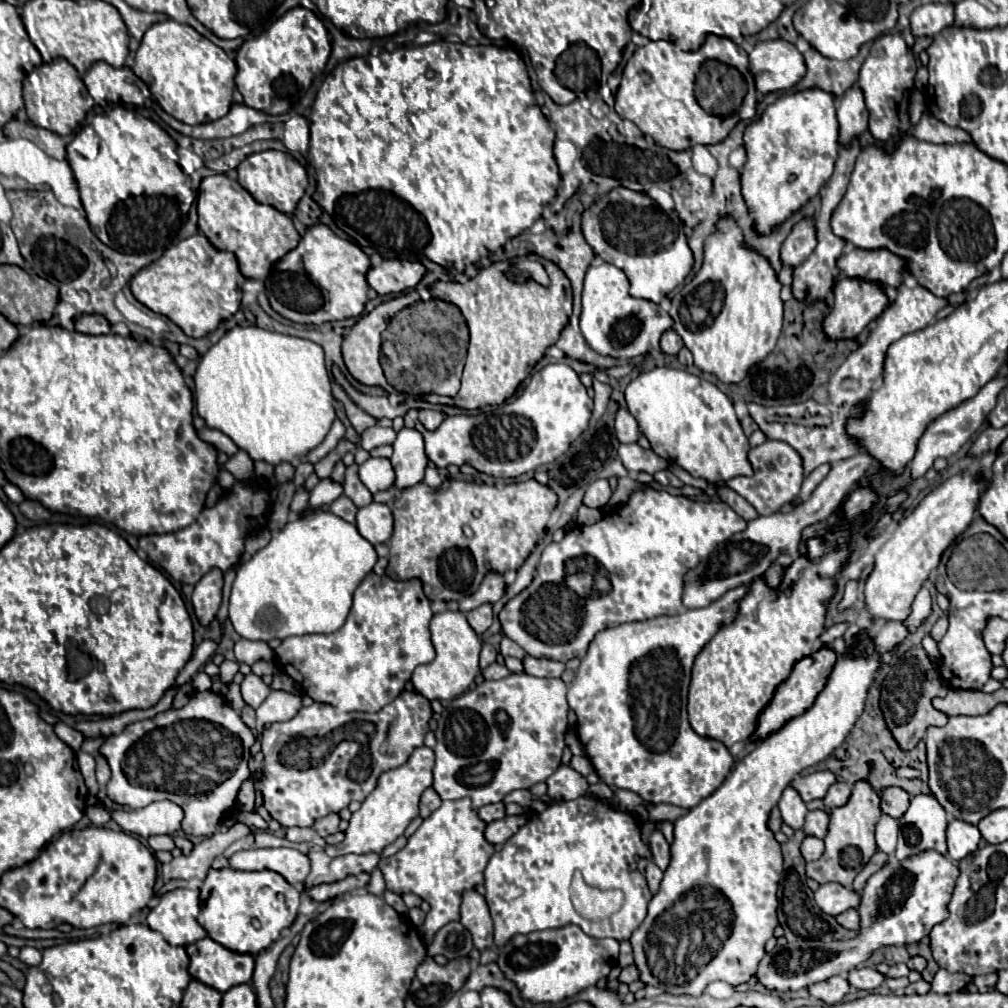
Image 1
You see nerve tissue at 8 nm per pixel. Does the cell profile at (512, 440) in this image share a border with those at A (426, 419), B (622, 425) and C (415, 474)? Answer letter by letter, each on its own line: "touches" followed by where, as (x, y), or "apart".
A: touches (425, 427)
B: apart
C: touches (424, 444)

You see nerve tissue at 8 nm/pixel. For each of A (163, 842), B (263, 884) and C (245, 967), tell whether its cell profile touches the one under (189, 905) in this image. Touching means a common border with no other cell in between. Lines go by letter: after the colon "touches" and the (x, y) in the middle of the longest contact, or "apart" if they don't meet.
A: apart
B: touches (198, 914)
C: touches (196, 941)

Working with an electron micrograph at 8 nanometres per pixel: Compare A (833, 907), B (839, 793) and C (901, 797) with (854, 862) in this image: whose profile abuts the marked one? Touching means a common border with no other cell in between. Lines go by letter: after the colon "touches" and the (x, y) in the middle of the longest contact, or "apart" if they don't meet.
A: touches (838, 883)
B: touches (846, 800)
C: touches (880, 802)

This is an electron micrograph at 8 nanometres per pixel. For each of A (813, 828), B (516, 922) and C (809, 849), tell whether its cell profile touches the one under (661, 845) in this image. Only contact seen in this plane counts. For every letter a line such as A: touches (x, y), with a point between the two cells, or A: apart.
A: apart
B: touches (649, 849)
C: apart

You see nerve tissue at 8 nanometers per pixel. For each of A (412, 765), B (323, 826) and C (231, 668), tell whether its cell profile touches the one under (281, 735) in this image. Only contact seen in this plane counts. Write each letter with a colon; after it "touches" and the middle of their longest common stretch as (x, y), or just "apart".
A: touches (390, 769)
B: touches (322, 816)
C: apart

